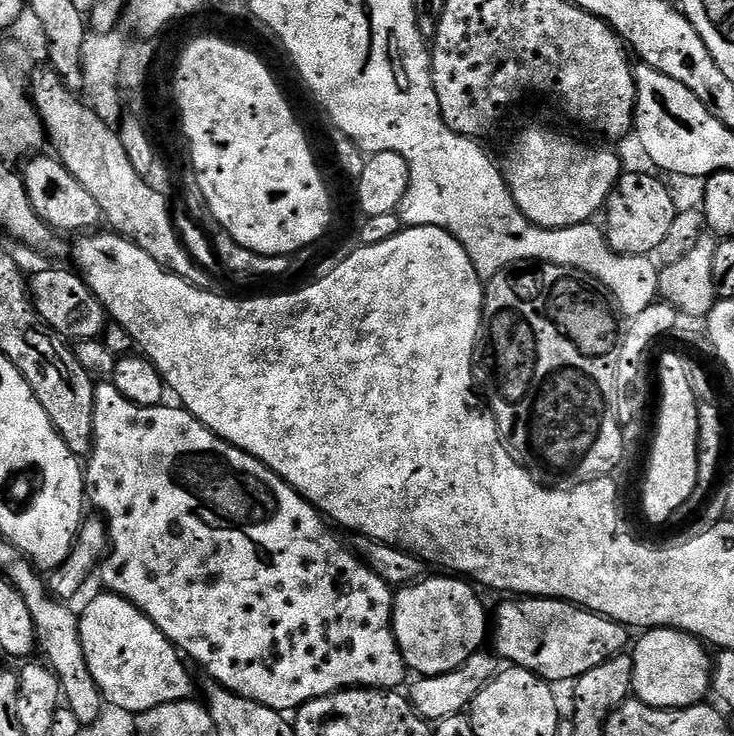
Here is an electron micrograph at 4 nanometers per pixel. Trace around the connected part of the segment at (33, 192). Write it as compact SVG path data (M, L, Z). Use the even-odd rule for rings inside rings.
M45 154L33 155L31 159L23 165L25 168L22 168L24 189L30 198L30 206L34 206L38 218L42 218L53 230L60 234L63 234L63 232L88 234L93 230L99 229L102 224L102 217L98 202L94 202L94 198L90 194L86 194L86 190L82 190L82 182L78 182L74 178L74 174L70 174L70 170L66 170L66 166L60 163L55 155L44 155Z

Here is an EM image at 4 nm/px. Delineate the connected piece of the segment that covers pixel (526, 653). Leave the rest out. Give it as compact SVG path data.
M508 598L504 605L494 612L494 623L490 628L490 644L495 655L509 665L525 668L543 680L557 682L568 680L575 682L586 670L594 670L594 666L602 666L610 658L621 655L629 647L629 629L610 618L600 616L567 600L549 600L547 598Z

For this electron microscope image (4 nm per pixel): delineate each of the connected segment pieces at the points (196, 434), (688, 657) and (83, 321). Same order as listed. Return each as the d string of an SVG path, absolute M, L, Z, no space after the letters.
M112 383L96 384L94 434L92 450L86 457L84 486L87 503L91 507L93 504L97 508L94 508L95 511L102 514L107 521L110 547L102 561L104 584L108 587L105 589L111 595L129 600L136 605L139 612L145 612L154 622L154 626L162 630L164 637L193 665L201 664L216 679L213 681L219 687L229 688L231 692L237 692L248 700L257 700L259 704L281 714L291 713L306 702L342 692L346 688L399 689L399 684L404 680L406 665L392 632L392 585L378 578L374 569L365 564L349 545L348 549L331 532L333 529L329 521L316 511L316 507L310 501L302 499L285 480L278 478L274 470L258 462L258 458L228 444L221 436L213 434L202 421L191 416L187 408L168 407L143 408L127 400Z
M649 628L643 633L644 636L631 649L630 655L634 666L634 678L632 690L635 699L648 704L652 708L689 708L691 704L701 703L704 696L709 695L712 688L713 661L708 660L709 649L695 636L688 632L679 632L676 628Z
M44 268L31 273L30 295L36 313L68 342L99 340L110 323L102 302L90 290L90 286L79 272L68 268Z

